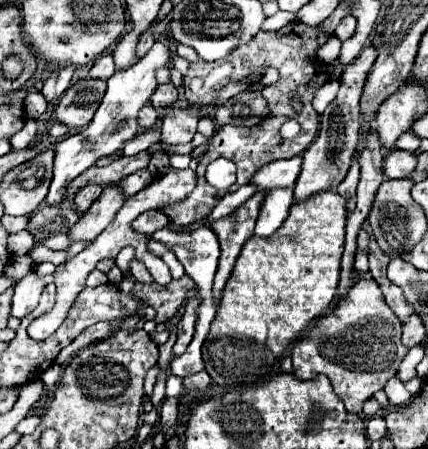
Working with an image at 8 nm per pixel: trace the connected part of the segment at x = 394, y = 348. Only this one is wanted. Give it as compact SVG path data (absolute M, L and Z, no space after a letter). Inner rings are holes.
M361 278L329 314L323 314L295 342L291 352L293 374L301 380L325 374L347 412L361 414L363 402L397 374L407 350L401 344L401 322L385 304L381 288L373 278Z

